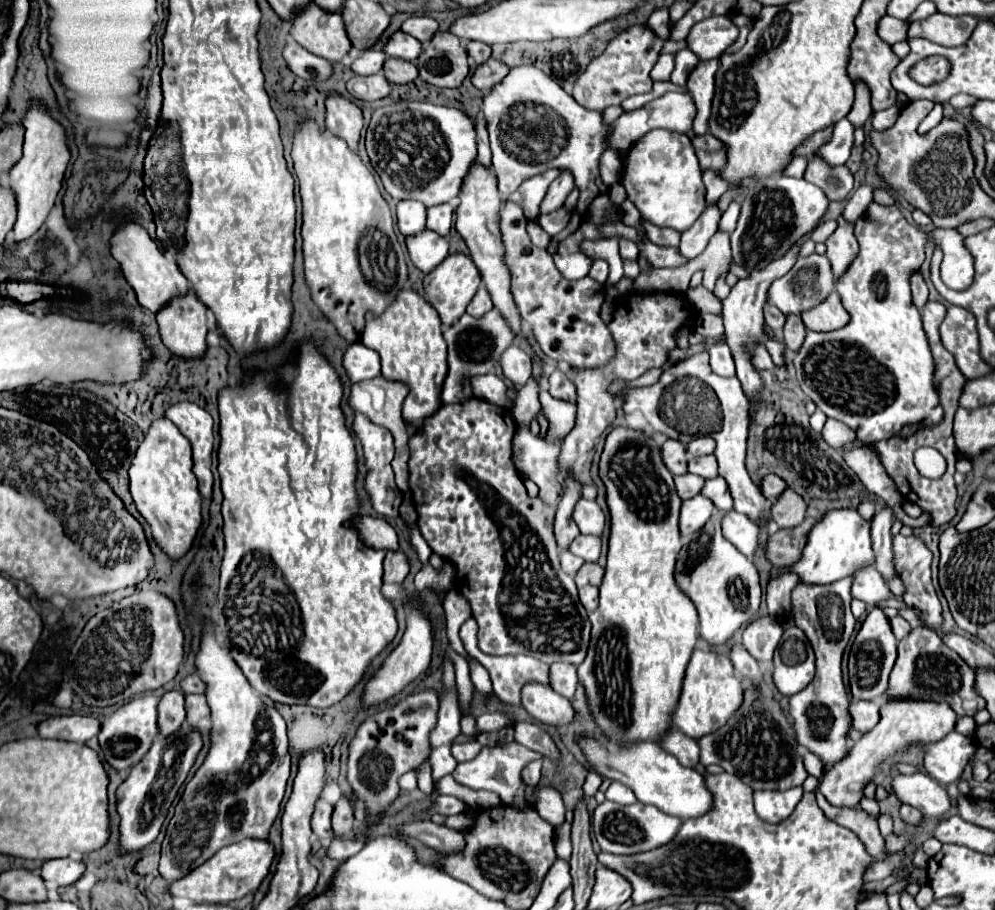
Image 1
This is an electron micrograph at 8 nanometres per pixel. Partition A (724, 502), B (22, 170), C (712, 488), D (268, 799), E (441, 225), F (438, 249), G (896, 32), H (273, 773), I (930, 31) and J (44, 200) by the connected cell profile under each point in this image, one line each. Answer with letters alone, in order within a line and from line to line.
A C
B J
D H
E
F
G
I

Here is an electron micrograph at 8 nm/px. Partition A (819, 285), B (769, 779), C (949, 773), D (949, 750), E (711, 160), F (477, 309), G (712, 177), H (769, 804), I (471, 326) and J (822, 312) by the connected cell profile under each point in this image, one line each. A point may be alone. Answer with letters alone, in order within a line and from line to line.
A
B
C D
E
F
G
H
I
J

